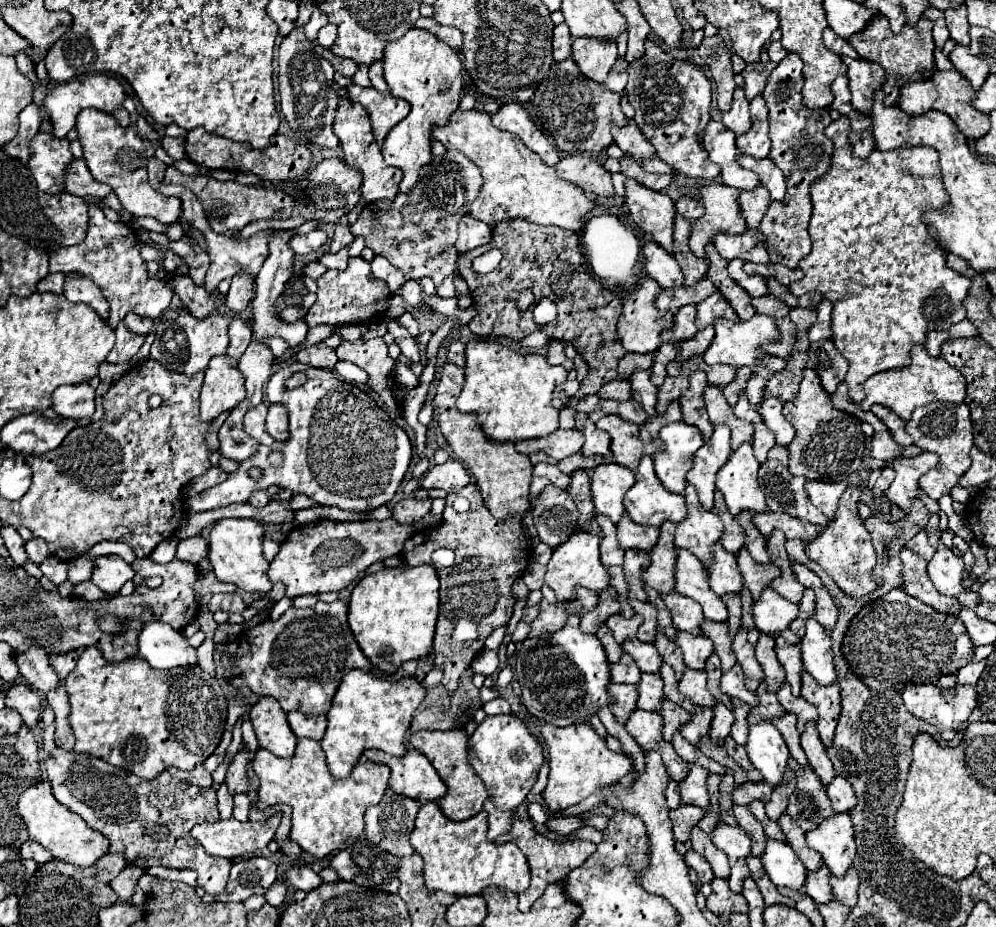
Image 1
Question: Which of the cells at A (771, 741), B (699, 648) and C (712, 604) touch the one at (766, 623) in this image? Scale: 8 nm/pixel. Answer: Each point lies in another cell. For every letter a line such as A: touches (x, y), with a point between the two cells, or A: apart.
A: apart
B: apart
C: apart

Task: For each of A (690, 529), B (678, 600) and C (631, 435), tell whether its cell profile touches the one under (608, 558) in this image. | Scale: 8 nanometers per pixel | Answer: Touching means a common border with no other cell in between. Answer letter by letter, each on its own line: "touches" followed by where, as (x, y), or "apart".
A: apart
B: apart
C: apart

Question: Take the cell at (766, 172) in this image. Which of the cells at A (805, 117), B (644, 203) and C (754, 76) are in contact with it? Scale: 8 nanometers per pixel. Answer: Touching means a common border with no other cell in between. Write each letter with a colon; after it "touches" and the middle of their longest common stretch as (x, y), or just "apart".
A: touches (784, 179)
B: apart
C: apart

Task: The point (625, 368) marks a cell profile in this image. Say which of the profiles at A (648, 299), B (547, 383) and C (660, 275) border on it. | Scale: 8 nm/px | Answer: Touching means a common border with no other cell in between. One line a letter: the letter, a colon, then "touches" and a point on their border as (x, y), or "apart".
A: touches (640, 353)
B: apart
C: apart

